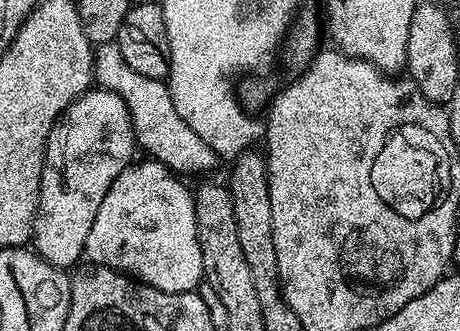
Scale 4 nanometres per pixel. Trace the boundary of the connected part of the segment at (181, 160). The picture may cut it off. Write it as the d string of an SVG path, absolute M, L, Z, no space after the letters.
M117 42L97 44L94 52L94 78L101 90L111 91L122 98L134 126L134 142L150 154L147 156L151 160L162 163L183 176L210 171L214 166L219 166L218 154L208 149L208 145L204 145L204 141L200 141L200 137L196 137L196 133L188 129L188 121L184 121L180 113L176 113L169 86L161 79L136 73L136 69L132 69L132 65L124 61L124 53L120 53Z

